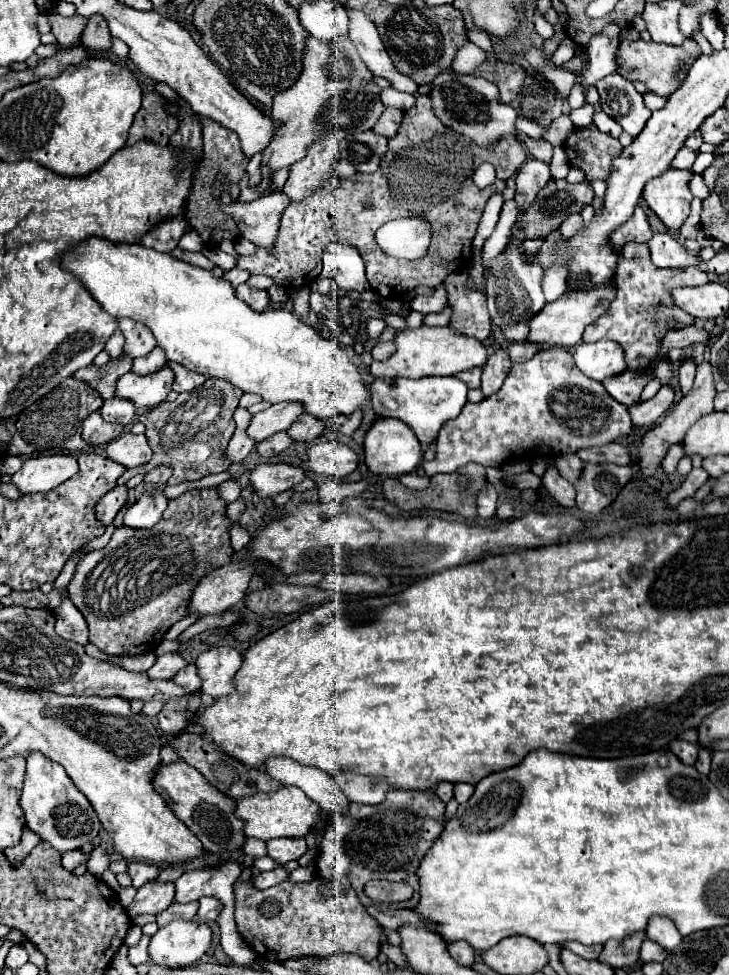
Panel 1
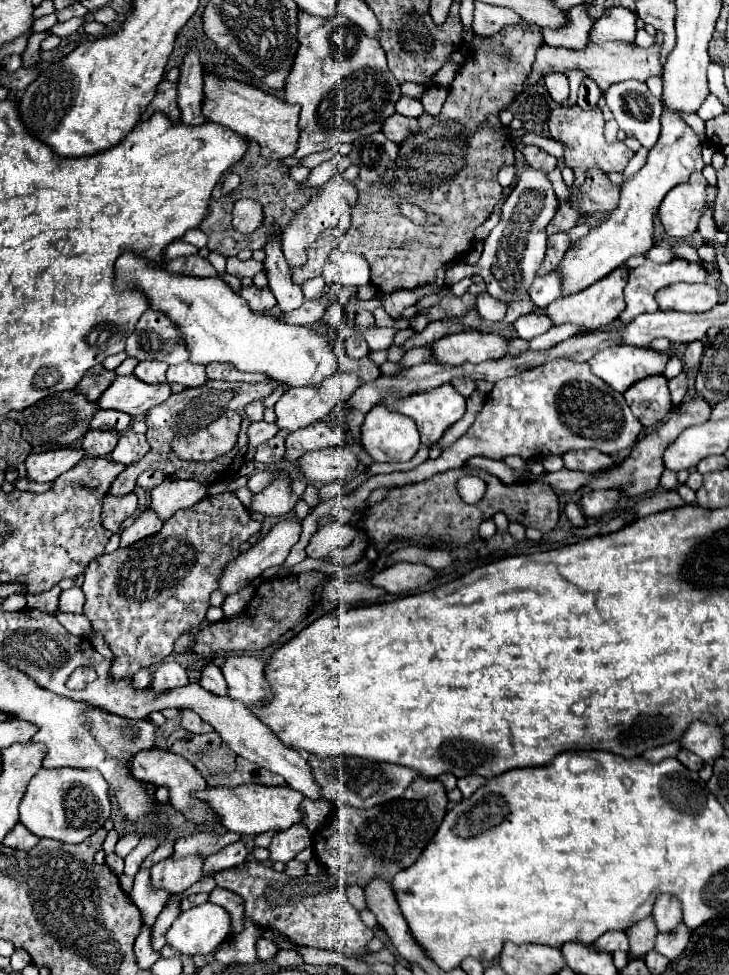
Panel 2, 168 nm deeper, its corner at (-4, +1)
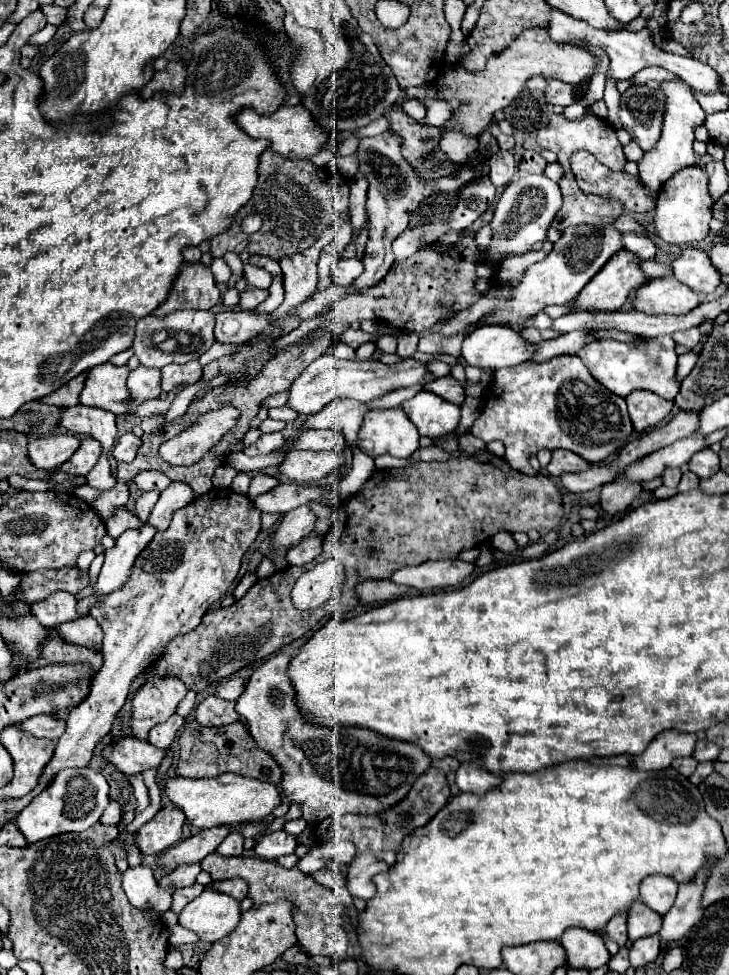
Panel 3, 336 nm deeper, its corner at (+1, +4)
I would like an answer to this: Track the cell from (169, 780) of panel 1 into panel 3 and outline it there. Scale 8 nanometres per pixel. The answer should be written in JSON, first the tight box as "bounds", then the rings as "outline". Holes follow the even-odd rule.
{"bounds":[103,738,165,774],"outline":[[[123,738],[119,742],[107,744],[103,750],[103,760],[113,764],[123,774],[137,774],[149,768],[157,768],[165,758],[165,750],[151,746],[149,742],[141,742],[137,738]]]}

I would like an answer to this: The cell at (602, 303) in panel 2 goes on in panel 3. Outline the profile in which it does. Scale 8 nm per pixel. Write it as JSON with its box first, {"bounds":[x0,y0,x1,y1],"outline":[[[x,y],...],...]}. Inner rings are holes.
{"bounds":[569,250,649,312],"outline":[[[629,250],[615,254],[603,266],[601,274],[597,274],[597,278],[593,278],[593,282],[589,282],[589,286],[585,286],[577,296],[577,300],[569,302],[569,306],[573,308],[573,312],[619,310],[625,304],[629,292],[649,280],[649,276],[641,272],[639,264],[641,258],[629,254]]]}

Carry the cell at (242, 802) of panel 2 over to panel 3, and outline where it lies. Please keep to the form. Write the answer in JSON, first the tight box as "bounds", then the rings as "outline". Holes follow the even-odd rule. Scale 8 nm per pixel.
{"bounds":[165,774,281,830],"outline":[[[221,774],[215,778],[171,778],[165,782],[167,798],[179,806],[185,814],[189,824],[199,830],[213,828],[213,826],[237,826],[245,822],[261,822],[265,820],[275,806],[281,804],[279,790],[275,784],[267,784],[255,778],[245,778],[239,774]]]}

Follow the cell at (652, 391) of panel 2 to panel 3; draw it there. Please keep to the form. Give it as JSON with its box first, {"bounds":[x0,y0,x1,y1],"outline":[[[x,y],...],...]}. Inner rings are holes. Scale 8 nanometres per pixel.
{"bounds":[627,390,673,432],"outline":[[[635,390],[633,394],[629,394],[627,406],[635,432],[645,432],[647,428],[663,422],[673,410],[673,402],[647,390]]]}

